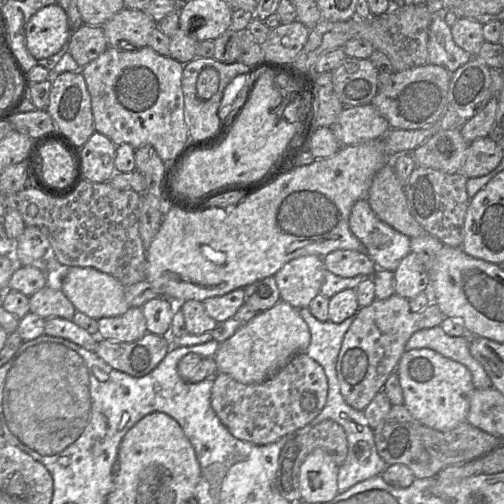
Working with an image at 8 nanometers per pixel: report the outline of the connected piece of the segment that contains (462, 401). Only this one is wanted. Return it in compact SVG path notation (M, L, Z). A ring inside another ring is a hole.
M427 348L405 351L395 371L403 391L403 405L412 417L424 426L438 431L449 431L466 421L470 397L475 389L470 371L462 364Z

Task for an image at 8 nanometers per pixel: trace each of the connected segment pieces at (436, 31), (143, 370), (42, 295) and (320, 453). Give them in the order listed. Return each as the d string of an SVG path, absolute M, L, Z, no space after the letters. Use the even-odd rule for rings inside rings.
M442 13L434 15L428 36L429 64L442 66L454 73L473 57L454 42L451 27L446 23Z
M147 332L134 342L98 338L94 352L112 368L142 377L164 359L170 348L169 337Z
M50 283L29 296L29 306L30 312L44 319L60 317L72 320L77 311L57 283Z
M322 448L314 449L300 467L301 500L327 503L338 495L338 470L333 458Z

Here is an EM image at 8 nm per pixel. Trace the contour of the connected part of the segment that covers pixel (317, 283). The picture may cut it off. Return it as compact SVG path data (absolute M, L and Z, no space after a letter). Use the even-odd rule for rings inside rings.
M316 255L289 261L273 276L281 300L296 309L308 308L320 293L325 271L323 258Z

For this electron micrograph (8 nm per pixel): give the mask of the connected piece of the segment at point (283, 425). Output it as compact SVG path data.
M298 353L273 377L259 384L243 384L225 373L217 373L211 406L232 436L267 445L309 425L323 410L327 395L328 381L323 368L305 353Z

